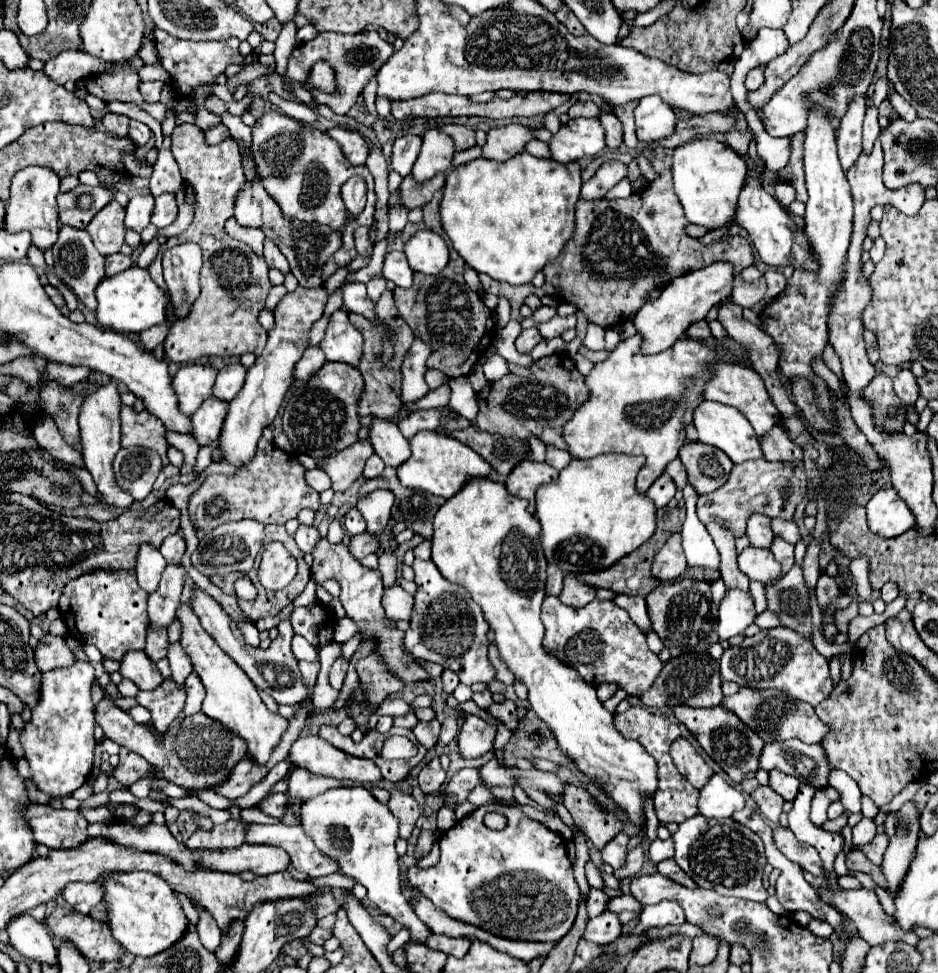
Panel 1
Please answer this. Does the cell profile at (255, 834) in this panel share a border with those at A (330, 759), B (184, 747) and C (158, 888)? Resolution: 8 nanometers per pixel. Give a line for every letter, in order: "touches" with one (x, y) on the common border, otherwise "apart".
A: apart
B: apart
C: apart

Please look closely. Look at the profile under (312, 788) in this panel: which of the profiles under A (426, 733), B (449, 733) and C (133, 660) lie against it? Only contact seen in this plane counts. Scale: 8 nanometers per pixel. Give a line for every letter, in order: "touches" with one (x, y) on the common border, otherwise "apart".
A: apart
B: apart
C: apart

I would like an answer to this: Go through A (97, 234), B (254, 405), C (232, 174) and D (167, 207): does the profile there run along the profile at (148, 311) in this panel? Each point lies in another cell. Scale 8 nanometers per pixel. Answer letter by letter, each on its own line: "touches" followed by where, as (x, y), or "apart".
A: apart
B: apart
C: touches (166, 310)
D: apart

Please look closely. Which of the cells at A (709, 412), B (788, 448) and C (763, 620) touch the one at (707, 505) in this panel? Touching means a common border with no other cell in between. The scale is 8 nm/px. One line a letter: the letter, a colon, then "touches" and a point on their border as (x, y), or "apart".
A: touches (748, 460)
B: touches (782, 462)
C: apart

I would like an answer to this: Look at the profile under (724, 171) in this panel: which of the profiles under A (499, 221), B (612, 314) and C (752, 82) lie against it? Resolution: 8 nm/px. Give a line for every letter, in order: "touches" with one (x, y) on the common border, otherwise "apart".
A: apart
B: touches (677, 197)
C: apart

